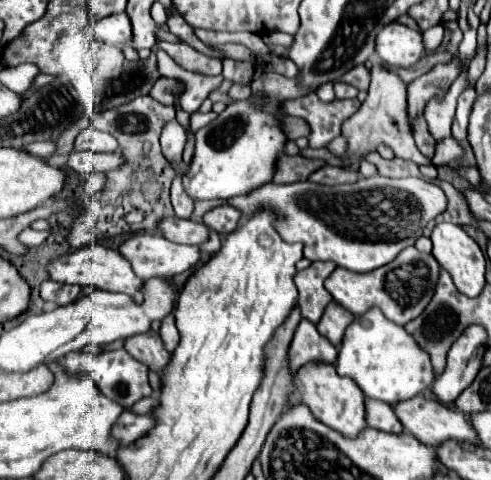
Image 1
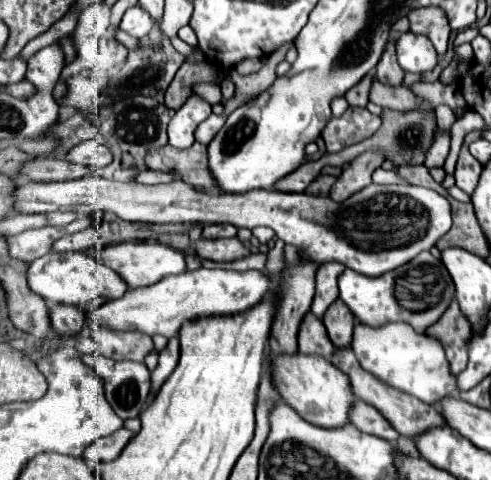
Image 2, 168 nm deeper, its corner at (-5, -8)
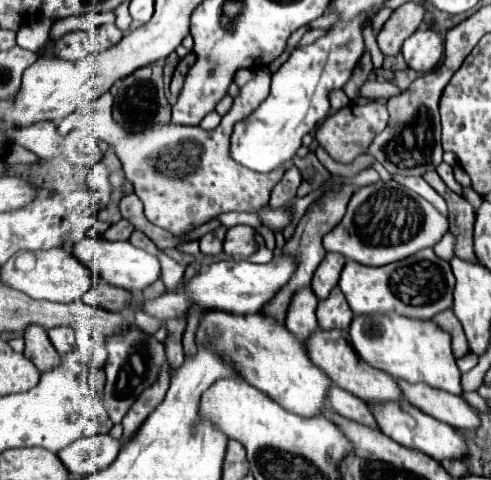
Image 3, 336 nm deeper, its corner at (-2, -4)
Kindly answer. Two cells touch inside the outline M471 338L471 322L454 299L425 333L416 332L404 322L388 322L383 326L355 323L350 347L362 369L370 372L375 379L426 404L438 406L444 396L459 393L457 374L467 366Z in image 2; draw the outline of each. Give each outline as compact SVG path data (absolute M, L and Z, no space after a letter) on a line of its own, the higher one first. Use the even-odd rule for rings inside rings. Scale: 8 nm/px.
M455 299L442 313L441 318L428 327L425 333L442 343L447 363L450 363L450 371L454 375L466 368L469 344L473 338L472 325Z
M388 322L383 326L368 326L355 323L350 347L363 370L426 404L438 406L444 396L459 393L457 375L450 371L442 343L426 333L416 332L410 324Z

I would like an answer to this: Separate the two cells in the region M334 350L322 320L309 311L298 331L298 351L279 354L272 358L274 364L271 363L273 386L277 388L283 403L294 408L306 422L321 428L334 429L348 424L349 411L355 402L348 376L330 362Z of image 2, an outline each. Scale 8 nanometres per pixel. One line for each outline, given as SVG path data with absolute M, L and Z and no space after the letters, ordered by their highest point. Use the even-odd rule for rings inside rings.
M312 311L307 312L298 331L298 351L303 355L319 355L330 359L334 350L322 320L314 316Z
M279 354L271 363L273 386L277 388L283 403L296 410L306 422L321 428L340 428L350 422L349 411L355 402L355 395L350 387L350 380L330 359L319 355Z

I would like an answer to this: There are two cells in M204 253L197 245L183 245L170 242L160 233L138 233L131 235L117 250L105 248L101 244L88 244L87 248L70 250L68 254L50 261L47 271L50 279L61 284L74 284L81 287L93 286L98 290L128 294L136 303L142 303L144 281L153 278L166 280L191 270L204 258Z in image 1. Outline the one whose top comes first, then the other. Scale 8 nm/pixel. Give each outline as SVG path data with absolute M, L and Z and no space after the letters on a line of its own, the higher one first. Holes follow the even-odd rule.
M158 232L131 235L127 241L120 244L119 252L131 263L135 275L140 276L144 281L153 278L168 280L175 276L175 274L183 274L187 270L191 270L196 264L199 264L205 256L200 246L170 242L170 240L163 238Z
M88 244L87 248L70 250L68 254L57 257L50 261L48 265L50 279L56 280L61 284L74 284L81 287L93 286L98 290L105 290L113 293L128 294L136 303L142 303L145 296L142 294L144 280L135 275L131 263L111 248L105 248L101 244Z

